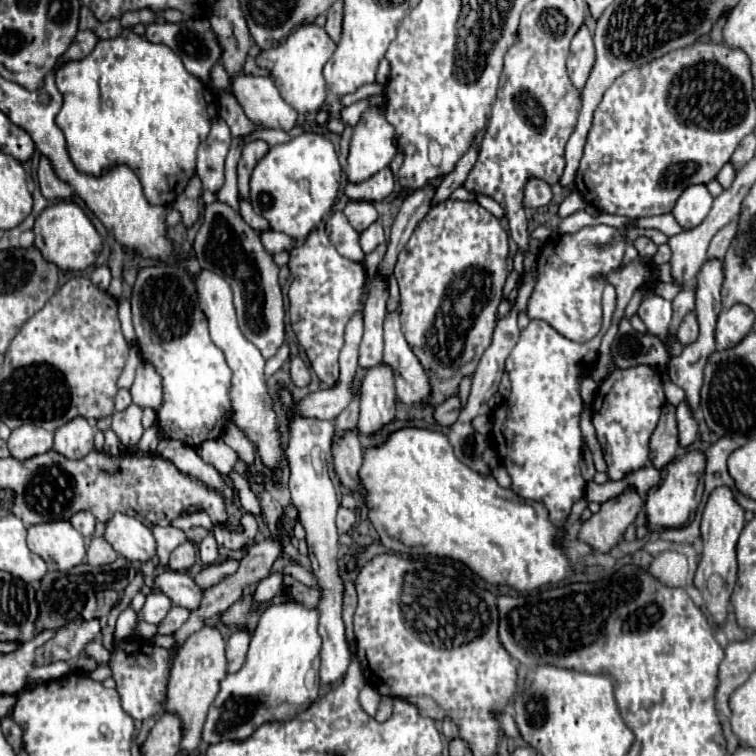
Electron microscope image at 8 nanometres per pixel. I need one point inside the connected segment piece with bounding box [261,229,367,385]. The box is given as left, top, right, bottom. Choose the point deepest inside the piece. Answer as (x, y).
(327, 288)

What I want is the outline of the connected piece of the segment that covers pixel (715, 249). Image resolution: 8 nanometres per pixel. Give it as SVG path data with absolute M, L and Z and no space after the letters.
M731 221L729 225L725 225L725 227L713 237L713 241L711 241L711 245L709 245L709 251L707 251L707 259L711 259L711 257L719 257L719 259L725 257L725 251L729 249L729 245L731 245L735 233L737 233L737 221Z

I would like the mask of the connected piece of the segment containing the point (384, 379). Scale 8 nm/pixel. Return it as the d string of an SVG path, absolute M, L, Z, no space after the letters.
M387 365L371 367L361 385L361 415L357 429L363 435L375 435L395 419L393 371Z

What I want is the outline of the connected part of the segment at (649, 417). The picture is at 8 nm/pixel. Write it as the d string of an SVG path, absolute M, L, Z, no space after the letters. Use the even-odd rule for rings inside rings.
M649 365L617 369L599 385L595 401L592 403L592 423L597 439L603 447L603 453L605 453L607 473L613 477L613 481L621 481L629 473L633 473L649 463L649 447L647 445L649 445L649 437L657 425L663 403L665 403L665 395L663 395L663 387L661 387L661 377ZM609 423L617 423L625 431L627 445L621 447L619 451L609 451L606 439Z

